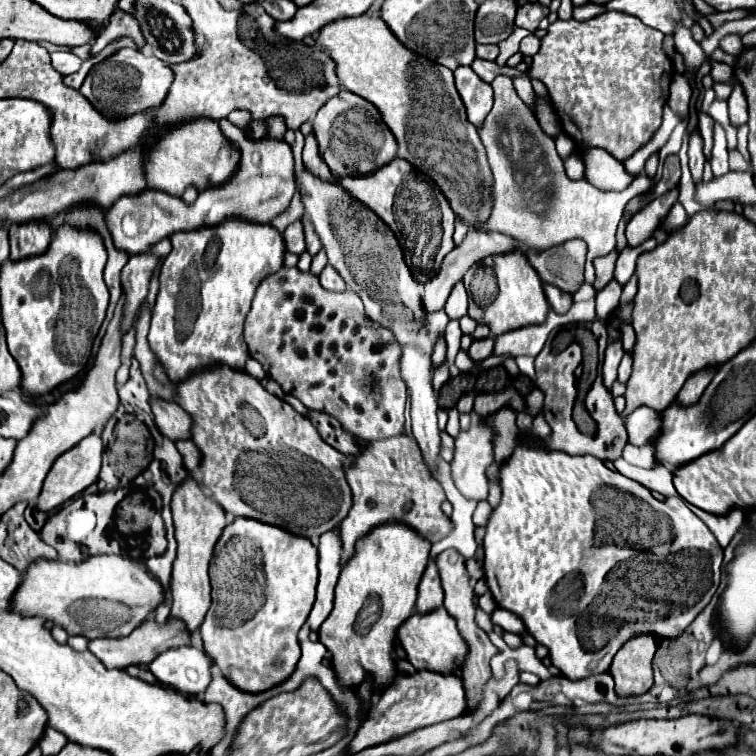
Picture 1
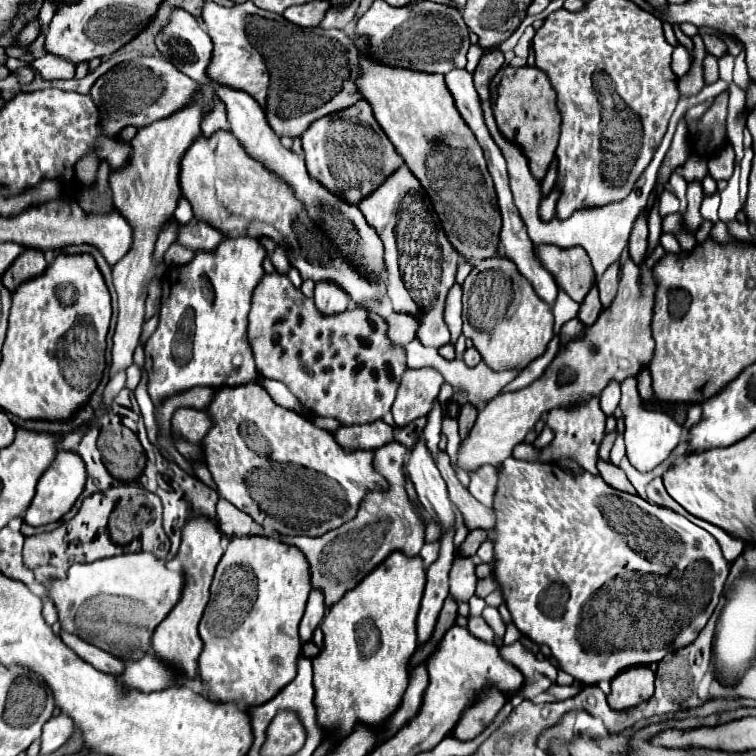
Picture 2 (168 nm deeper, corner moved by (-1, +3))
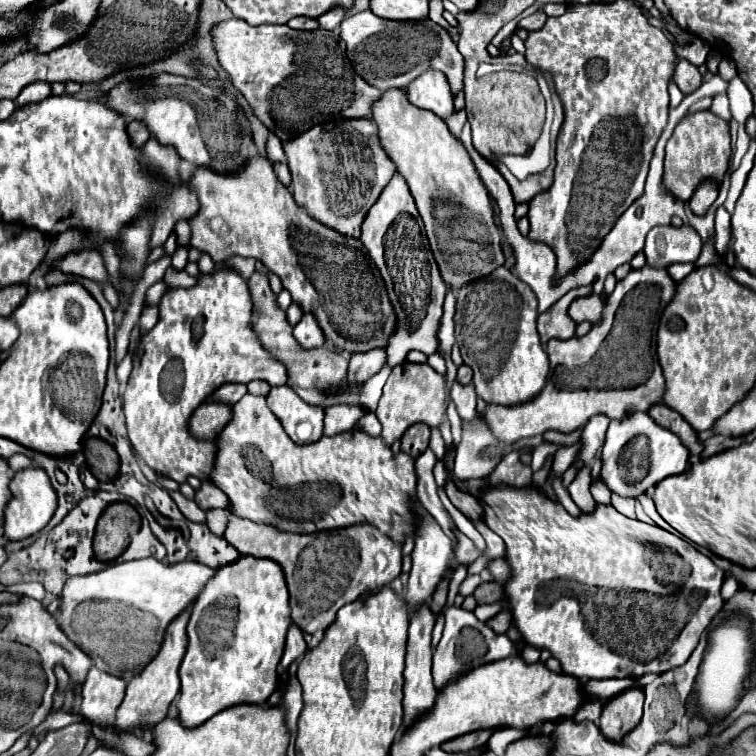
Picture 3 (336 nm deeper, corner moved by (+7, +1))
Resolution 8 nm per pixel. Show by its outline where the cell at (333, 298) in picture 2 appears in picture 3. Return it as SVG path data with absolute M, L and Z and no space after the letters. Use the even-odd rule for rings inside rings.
M305 314L301 318L301 322L293 330L293 336L303 348L317 348L321 346L321 342L325 342L321 326L317 326L317 318L313 318L313 314Z

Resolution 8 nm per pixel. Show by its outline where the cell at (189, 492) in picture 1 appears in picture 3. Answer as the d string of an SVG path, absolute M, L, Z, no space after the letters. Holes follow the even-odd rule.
M189 606L189 610L185 610L185 614L181 614L181 618L177 618L177 622L171 622L167 626L165 636L163 636L163 644L161 644L157 656L137 676L133 676L133 680L129 682L127 692L125 692L125 702L117 710L115 726L119 730L131 732L139 724L153 726L155 722L159 722L161 718L167 716L167 708L173 702L173 698L179 694L179 688L181 688L181 682L179 682L179 666L181 666L181 658L185 656L185 650L187 650L185 626L189 622L191 610L193 610L193 606Z

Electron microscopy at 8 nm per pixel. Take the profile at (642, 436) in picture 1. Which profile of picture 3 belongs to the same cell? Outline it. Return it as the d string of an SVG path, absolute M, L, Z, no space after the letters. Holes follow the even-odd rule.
M625 414L625 418L611 420L609 424L603 446L601 478L611 492L621 496L639 496L641 492L653 490L659 480L687 470L687 462L689 450L683 446L679 436L661 428L647 414Z

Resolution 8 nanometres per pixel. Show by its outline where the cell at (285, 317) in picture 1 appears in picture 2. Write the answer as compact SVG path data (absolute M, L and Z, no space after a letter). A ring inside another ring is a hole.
M273 272L265 274L253 292L247 334L261 376L283 382L301 404L307 404L317 416L337 416L343 424L353 426L381 420L383 414L391 410L397 386L407 370L403 348L393 348L393 344L389 344L385 328L385 320L361 306L349 306L341 316L325 318L317 312L313 298L305 298L287 276Z

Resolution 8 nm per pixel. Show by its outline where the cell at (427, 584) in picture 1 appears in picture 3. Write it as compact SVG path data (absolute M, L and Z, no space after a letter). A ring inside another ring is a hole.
M429 604L421 606L421 610L417 610L417 614L409 614L408 639L406 644L405 656L405 688L403 688L403 708L405 708L405 718L403 718L403 726L409 726L417 716L421 716L423 712L427 712L437 696L437 690L433 686L433 678L431 678L431 656L433 656L433 648L431 648L432 630L435 626L435 614L429 610Z

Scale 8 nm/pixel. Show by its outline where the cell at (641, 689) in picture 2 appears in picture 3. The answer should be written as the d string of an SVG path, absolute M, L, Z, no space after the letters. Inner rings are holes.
M639 686L627 688L625 692L611 698L601 712L599 728L611 740L621 740L629 730L633 730L643 716L645 694Z

